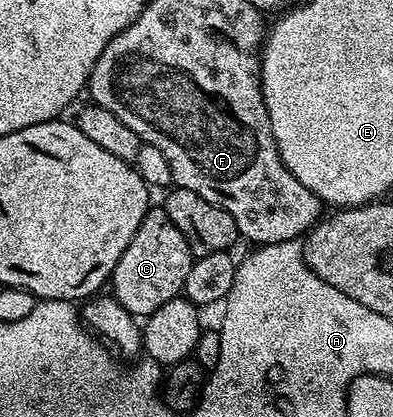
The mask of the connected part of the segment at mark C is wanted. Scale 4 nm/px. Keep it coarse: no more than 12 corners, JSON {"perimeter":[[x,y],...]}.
{"perimeter":[[162,207],[148,208],[112,271],[136,319],[184,292],[193,254]]}

